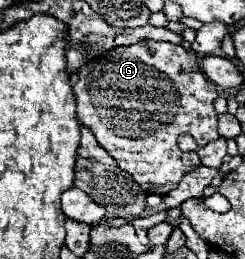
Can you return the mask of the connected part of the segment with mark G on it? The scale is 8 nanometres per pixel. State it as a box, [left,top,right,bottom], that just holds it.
[73,40,219,196]

